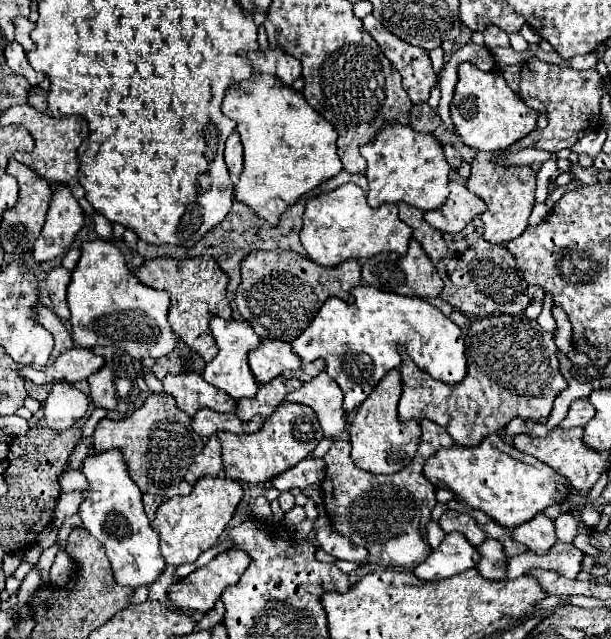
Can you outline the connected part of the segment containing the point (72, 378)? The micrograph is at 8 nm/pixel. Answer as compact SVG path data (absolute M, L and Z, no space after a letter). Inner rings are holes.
M71 348L45 368L23 366L21 376L39 386L55 384L55 382L73 384L79 380L87 380L93 372L99 372L103 364L105 364L105 358L95 356L89 348Z

